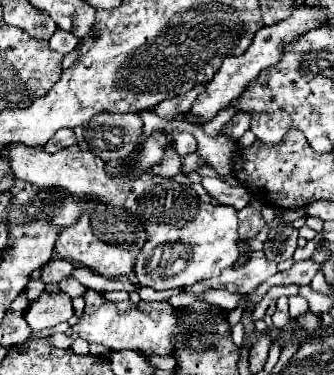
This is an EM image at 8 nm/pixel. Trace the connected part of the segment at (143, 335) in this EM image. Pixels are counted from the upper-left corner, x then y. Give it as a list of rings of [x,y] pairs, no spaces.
[[[88,289],[86,295],[86,307],[82,319],[72,327],[74,333],[88,343],[102,343],[112,351],[124,351],[124,349],[134,349],[142,351],[144,355],[174,355],[174,339],[180,335],[180,325],[176,319],[176,307],[170,305],[168,301],[164,303],[132,303],[132,301],[122,301],[122,303],[108,303],[102,299],[98,291]]]

